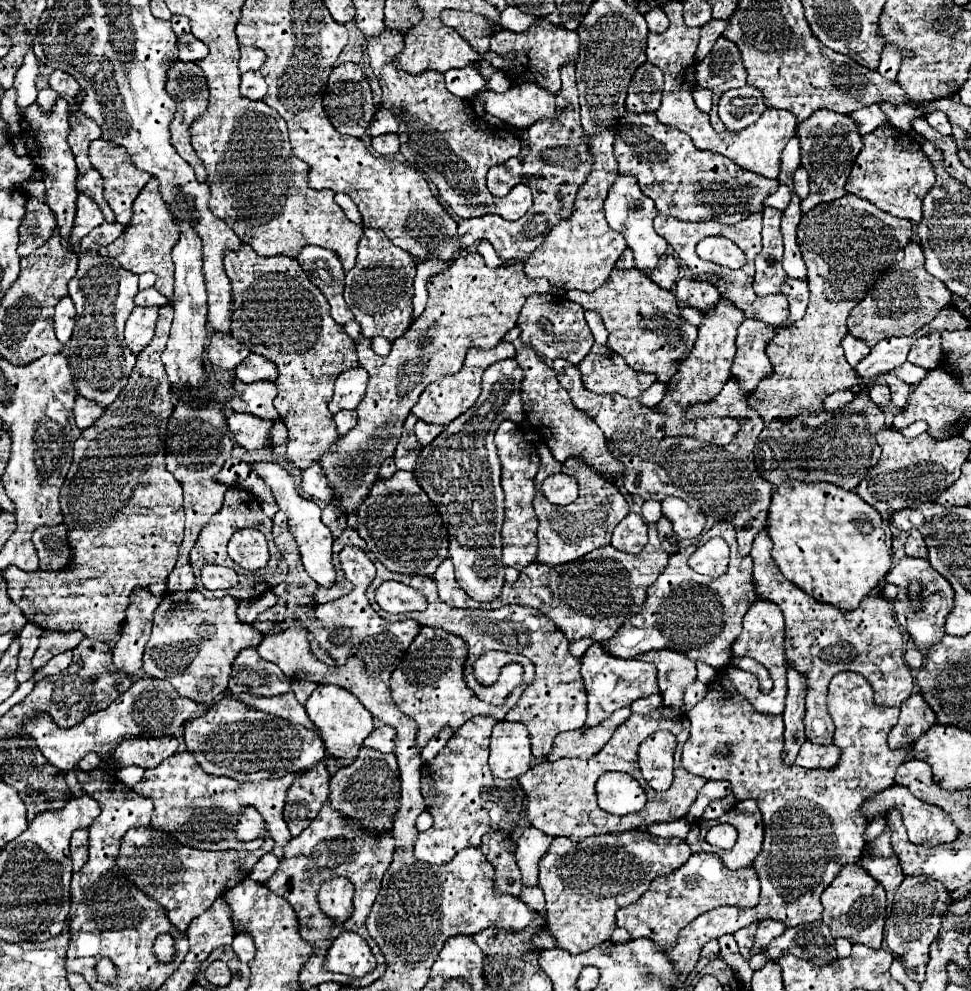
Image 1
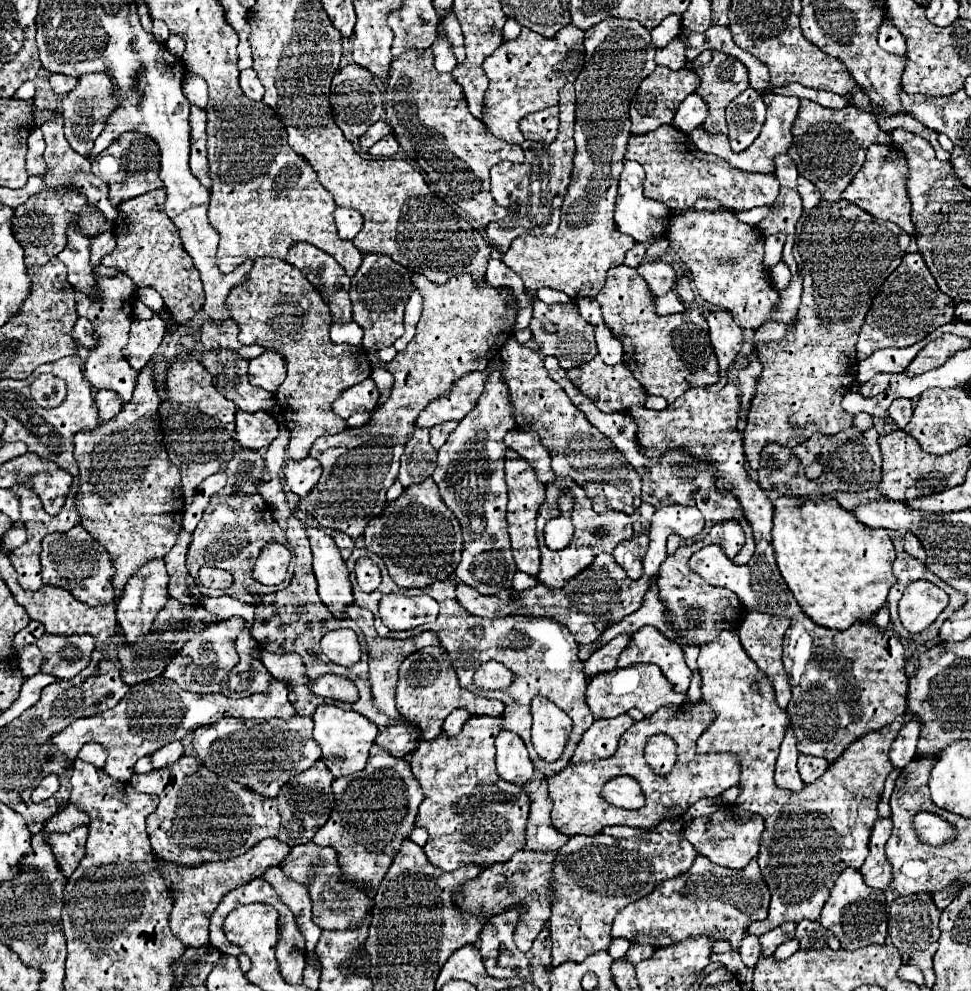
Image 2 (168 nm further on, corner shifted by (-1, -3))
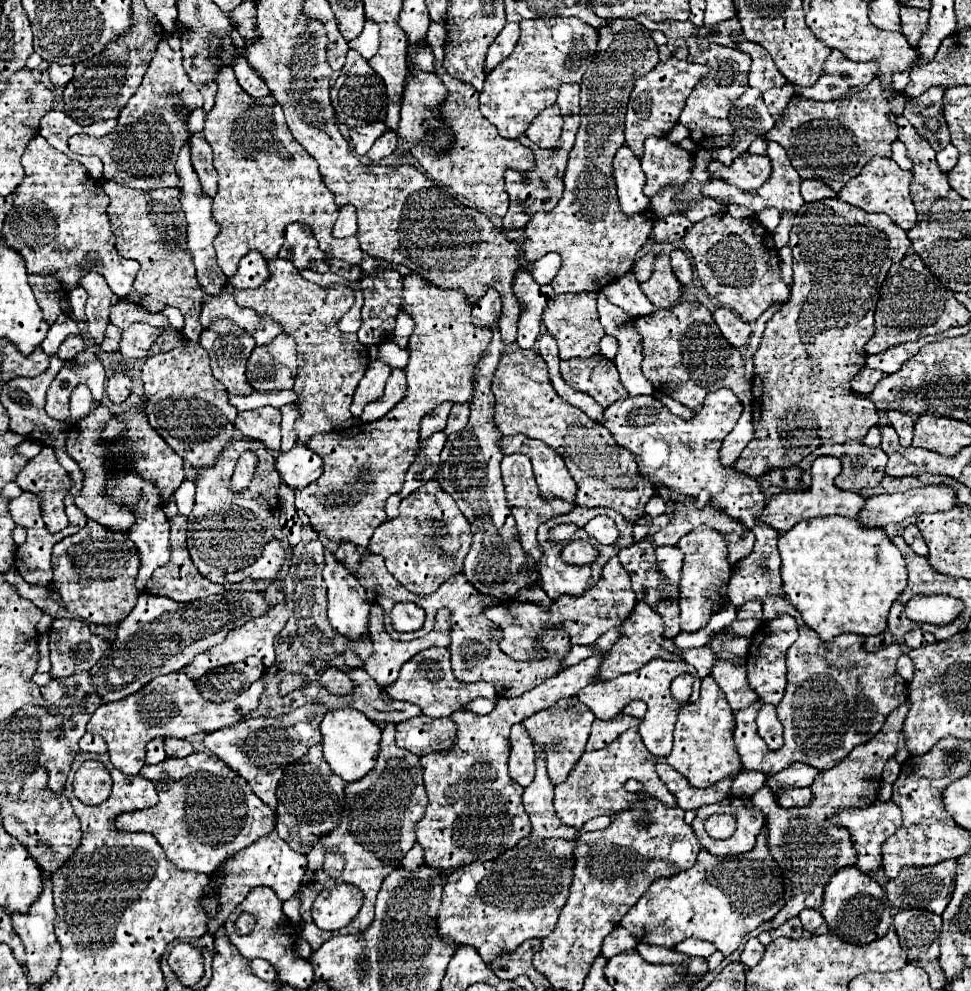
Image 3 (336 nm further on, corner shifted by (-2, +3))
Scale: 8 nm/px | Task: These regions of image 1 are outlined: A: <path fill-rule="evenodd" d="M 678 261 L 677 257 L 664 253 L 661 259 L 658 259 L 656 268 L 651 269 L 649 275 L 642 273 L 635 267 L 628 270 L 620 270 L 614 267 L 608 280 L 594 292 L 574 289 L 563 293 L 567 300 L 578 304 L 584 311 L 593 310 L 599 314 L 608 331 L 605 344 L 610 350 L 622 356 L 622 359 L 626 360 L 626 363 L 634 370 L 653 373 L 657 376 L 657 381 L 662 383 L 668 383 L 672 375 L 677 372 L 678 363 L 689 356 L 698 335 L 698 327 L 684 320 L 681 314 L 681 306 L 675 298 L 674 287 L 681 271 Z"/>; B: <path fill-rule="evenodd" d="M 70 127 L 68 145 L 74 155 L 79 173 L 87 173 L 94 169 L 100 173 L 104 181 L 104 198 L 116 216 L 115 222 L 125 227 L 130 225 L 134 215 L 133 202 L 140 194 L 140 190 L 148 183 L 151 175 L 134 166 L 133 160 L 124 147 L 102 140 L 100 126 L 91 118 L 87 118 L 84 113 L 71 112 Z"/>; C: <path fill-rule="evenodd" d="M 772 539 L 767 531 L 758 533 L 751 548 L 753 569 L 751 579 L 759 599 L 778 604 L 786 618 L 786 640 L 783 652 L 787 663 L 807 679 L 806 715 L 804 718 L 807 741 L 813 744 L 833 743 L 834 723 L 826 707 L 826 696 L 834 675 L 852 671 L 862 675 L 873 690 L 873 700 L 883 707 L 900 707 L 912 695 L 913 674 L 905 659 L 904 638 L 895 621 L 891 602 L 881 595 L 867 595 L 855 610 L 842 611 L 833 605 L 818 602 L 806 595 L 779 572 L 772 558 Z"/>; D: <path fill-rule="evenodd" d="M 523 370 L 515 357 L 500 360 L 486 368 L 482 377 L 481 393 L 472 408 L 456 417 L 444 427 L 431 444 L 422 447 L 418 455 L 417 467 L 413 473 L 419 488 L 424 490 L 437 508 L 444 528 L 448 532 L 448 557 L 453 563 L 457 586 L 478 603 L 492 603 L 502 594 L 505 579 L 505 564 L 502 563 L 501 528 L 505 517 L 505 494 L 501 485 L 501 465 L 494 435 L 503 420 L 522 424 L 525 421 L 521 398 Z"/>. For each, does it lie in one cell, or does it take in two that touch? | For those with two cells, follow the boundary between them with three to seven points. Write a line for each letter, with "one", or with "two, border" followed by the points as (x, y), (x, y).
A: two, border (649, 275), (657, 285), (673, 291)
B: two, border (100, 138), (94, 139), (88, 147), (88, 159), (94, 168)
C: one
D: one

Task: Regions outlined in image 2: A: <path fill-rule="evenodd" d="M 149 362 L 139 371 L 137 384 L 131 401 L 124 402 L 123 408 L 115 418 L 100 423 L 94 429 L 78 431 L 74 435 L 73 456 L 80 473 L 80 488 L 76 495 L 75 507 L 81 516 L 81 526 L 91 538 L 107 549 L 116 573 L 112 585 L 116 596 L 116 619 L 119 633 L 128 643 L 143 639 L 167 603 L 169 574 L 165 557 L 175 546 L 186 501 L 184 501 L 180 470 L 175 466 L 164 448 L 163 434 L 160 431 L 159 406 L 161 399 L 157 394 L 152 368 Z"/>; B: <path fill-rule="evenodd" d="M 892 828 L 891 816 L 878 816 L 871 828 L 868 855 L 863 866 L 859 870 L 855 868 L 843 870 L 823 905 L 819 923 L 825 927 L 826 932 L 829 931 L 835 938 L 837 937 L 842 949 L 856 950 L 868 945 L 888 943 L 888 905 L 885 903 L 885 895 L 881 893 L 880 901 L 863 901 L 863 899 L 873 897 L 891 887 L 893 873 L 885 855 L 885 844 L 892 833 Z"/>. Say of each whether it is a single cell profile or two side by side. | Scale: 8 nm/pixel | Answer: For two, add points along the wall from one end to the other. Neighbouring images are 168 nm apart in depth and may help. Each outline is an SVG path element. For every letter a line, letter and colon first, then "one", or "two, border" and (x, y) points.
A: two, border (161, 558), (152, 558), (145, 562), (126, 581), (118, 600)
B: two, border (859, 870), (863, 880), (878, 891)

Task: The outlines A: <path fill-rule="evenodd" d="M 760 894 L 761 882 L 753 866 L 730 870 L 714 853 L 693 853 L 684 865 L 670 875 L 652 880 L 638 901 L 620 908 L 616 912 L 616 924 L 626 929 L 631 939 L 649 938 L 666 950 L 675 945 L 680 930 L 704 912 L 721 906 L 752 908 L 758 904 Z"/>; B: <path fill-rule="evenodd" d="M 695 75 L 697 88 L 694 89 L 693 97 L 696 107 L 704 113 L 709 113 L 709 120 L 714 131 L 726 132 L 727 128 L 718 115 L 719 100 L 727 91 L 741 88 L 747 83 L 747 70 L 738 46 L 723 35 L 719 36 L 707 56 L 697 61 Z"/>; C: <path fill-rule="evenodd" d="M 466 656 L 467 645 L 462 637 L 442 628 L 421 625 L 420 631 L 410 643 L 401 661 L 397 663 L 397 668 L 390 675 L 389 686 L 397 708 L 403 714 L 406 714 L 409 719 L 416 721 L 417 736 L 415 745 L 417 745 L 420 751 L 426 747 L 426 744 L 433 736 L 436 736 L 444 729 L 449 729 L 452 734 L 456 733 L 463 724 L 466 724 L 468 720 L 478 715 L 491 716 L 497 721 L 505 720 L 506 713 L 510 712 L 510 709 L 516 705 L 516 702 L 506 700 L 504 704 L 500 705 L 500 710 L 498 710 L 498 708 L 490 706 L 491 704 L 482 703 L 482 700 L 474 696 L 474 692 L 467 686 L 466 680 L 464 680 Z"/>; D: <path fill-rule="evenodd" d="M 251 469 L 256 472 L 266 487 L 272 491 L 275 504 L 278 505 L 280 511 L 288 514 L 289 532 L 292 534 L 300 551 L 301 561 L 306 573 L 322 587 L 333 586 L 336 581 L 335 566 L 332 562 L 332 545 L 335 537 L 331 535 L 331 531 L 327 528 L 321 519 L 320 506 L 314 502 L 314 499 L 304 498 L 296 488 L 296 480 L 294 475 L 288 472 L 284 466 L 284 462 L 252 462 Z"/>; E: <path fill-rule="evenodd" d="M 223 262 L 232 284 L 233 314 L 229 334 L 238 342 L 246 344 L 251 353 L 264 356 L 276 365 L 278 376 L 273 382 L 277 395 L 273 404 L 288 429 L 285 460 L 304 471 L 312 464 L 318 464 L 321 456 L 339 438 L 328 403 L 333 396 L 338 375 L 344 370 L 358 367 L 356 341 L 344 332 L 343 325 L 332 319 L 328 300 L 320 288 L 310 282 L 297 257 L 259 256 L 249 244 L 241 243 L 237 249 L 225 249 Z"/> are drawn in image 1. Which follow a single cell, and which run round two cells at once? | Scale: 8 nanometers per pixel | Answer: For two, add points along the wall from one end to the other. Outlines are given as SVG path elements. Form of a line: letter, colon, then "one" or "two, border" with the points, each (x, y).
A: one
B: two, border (697, 87), (706, 87), (711, 91), (712, 104), (709, 113)
C: one
D: one
E: one

